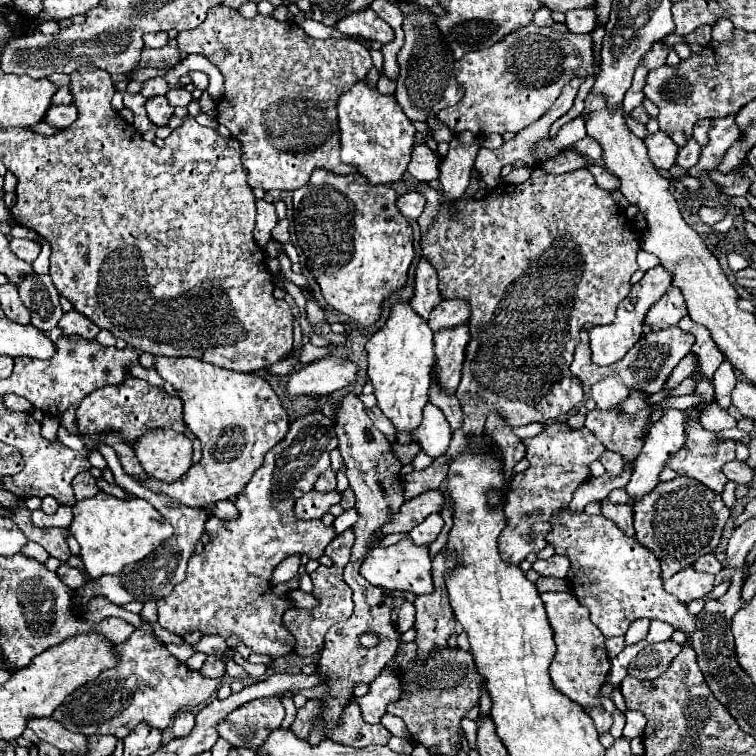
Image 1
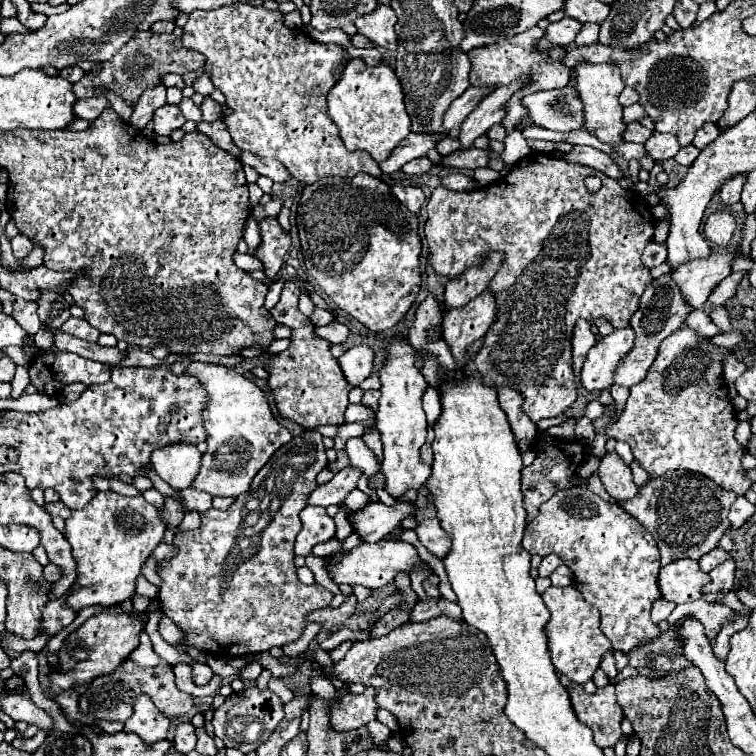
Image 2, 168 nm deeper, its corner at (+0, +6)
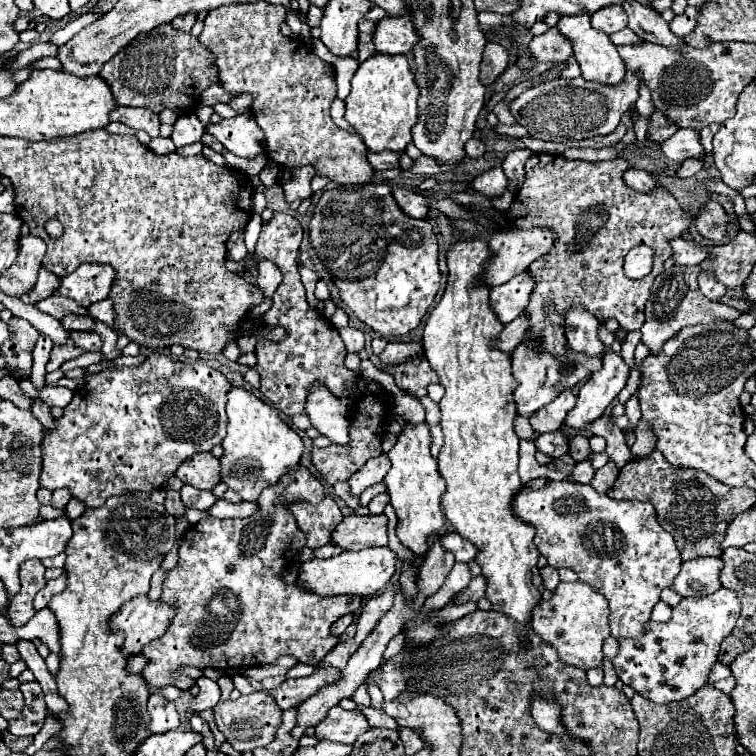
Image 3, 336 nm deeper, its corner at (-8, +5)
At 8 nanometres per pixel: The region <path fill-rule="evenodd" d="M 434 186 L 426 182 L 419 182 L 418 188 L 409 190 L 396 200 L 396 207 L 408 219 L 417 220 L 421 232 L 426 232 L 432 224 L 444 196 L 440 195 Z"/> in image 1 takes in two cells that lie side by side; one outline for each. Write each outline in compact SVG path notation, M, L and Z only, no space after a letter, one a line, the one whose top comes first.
M419 182L417 191L420 191L426 199L424 210L417 220L420 230L423 233L426 232L428 227L432 224L436 213L438 213L438 210L440 209L440 204L444 202L444 196L440 195L441 193L439 193L434 186L431 186L426 182Z
M417 189L407 191L396 200L396 207L404 214L404 217L411 220L419 219L425 205L426 199Z

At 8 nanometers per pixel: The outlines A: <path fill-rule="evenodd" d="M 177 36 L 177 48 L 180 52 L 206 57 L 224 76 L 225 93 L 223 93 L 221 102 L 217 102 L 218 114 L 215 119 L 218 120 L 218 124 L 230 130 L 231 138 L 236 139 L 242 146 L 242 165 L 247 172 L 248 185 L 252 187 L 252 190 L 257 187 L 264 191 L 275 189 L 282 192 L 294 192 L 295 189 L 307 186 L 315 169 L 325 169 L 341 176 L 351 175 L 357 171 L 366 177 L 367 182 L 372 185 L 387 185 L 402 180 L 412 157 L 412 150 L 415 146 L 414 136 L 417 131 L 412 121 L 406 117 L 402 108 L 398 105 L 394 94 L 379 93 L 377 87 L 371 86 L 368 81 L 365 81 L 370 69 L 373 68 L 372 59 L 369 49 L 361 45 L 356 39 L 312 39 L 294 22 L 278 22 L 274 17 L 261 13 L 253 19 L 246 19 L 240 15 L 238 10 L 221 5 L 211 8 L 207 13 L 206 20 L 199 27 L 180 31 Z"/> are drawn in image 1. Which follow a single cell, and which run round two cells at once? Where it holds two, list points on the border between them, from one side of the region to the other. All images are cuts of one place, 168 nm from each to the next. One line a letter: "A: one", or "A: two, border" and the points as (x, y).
A: two, border (364, 80), (358, 80), (337, 99), (335, 104), (340, 158), (356, 170)

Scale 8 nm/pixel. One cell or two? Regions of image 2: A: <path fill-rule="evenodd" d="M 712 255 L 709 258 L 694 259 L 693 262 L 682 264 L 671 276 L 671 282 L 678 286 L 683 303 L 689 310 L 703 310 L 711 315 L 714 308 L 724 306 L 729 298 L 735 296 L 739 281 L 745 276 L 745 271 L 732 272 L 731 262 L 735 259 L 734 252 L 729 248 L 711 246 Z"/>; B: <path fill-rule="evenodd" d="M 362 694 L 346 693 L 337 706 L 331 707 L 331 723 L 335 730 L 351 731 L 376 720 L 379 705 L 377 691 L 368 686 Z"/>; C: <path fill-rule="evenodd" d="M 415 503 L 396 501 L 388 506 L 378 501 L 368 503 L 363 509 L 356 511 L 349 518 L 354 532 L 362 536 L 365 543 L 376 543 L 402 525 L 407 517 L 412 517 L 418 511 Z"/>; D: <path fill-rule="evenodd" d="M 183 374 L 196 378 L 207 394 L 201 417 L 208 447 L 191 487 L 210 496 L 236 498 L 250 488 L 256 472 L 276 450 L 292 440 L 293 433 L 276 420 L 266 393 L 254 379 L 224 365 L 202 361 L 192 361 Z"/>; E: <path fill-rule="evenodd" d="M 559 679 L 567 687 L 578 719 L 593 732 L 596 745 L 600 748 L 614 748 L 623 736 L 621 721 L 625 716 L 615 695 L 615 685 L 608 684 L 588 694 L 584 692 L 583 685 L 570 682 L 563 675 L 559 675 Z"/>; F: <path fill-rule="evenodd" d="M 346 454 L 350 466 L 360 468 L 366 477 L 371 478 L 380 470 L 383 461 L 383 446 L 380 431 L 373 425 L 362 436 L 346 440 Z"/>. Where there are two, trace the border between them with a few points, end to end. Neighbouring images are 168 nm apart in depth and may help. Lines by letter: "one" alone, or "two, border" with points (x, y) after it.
A: two, border (732, 272), (711, 291), (701, 305), (701, 308)
B: one
C: one
D: one
E: one
F: two, border (360, 437), (362, 443), (374, 455), (379, 464)

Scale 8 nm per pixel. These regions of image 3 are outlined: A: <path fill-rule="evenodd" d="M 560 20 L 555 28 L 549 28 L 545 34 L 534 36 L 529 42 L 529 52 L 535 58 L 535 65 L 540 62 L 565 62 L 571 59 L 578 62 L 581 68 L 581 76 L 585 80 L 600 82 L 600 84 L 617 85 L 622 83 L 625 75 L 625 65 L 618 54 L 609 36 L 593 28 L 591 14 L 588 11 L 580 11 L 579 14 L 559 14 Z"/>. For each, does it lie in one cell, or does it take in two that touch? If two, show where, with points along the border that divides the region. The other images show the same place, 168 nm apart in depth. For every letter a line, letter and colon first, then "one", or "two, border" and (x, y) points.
A: two, border (555, 28), (570, 43), (572, 58)

